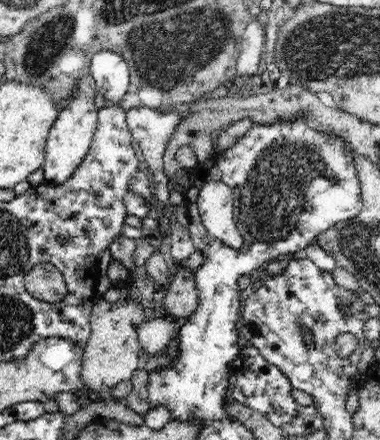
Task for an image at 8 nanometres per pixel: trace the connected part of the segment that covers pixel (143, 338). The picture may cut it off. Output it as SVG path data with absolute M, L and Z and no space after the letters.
M155 317L137 328L138 341L148 356L167 354L167 348L176 342L177 324L165 317Z

